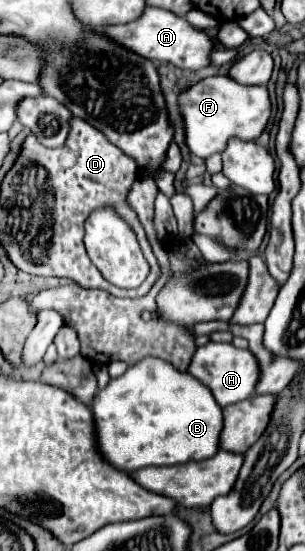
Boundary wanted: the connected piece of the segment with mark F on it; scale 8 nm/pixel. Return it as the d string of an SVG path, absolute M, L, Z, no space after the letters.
M214 75L198 81L178 95L178 109L184 121L184 135L190 155L206 159L222 153L230 137L244 141L258 139L270 117L270 99L264 85L240 85L228 75Z

